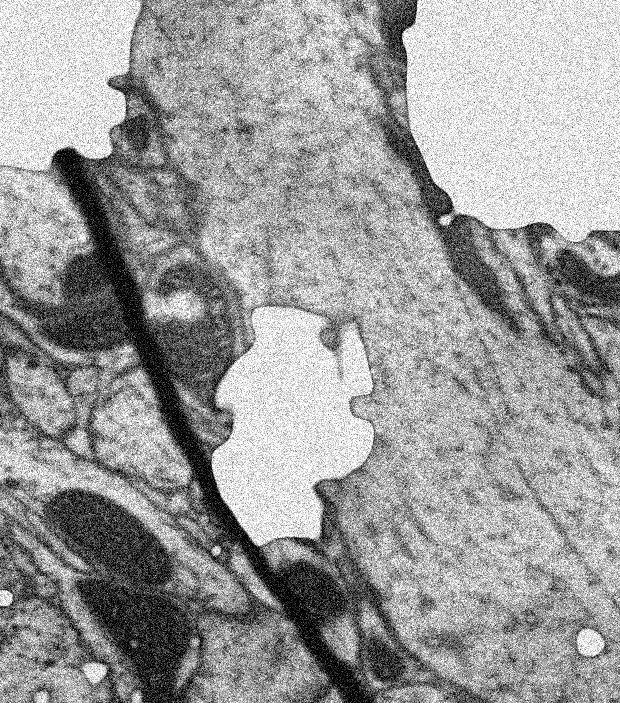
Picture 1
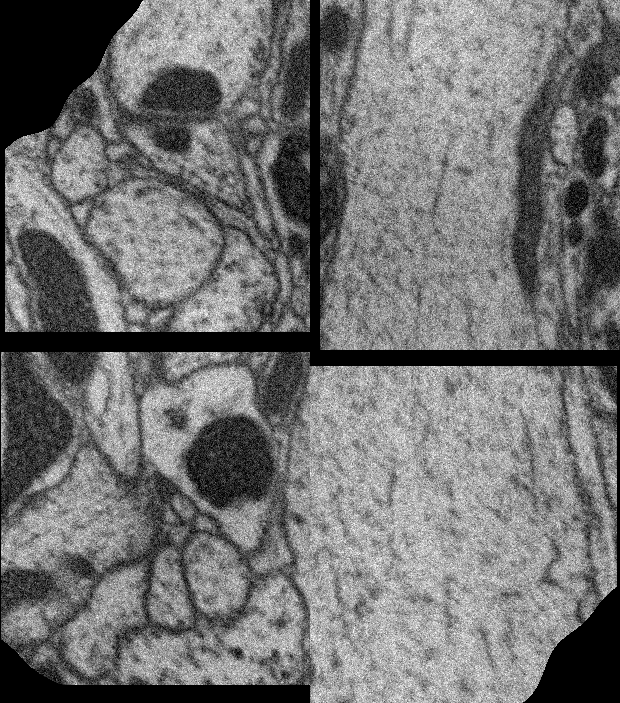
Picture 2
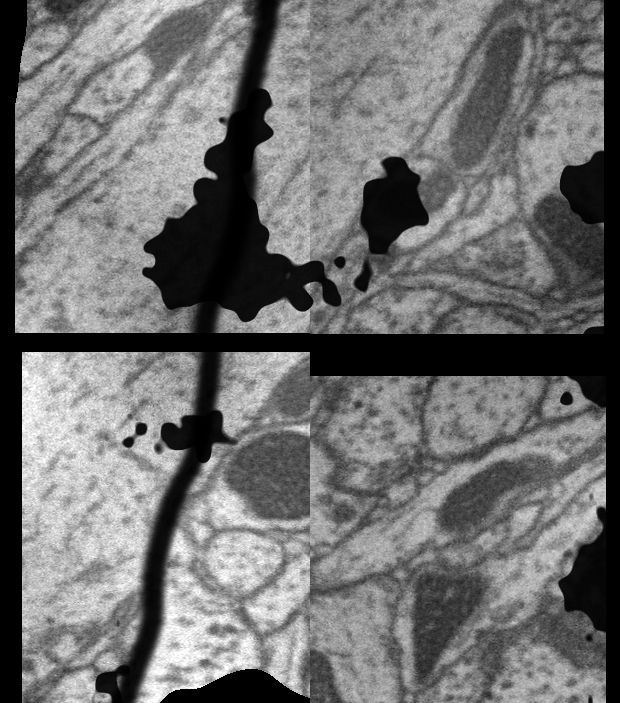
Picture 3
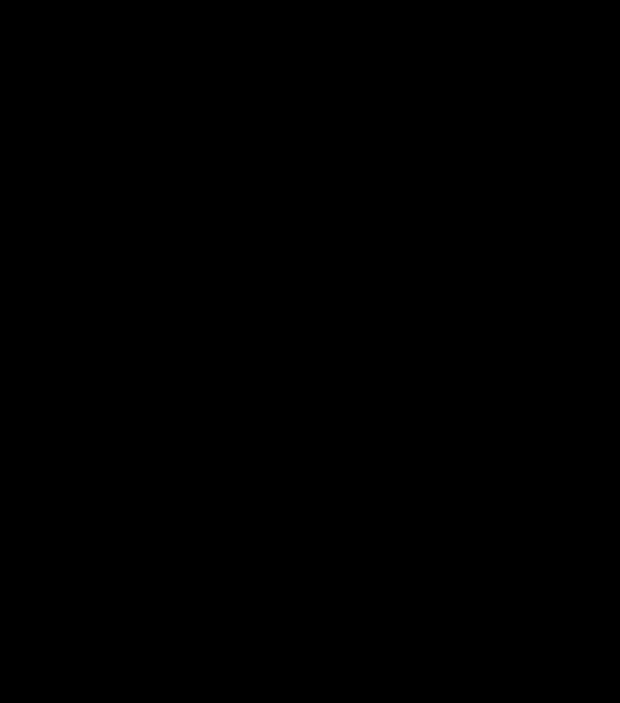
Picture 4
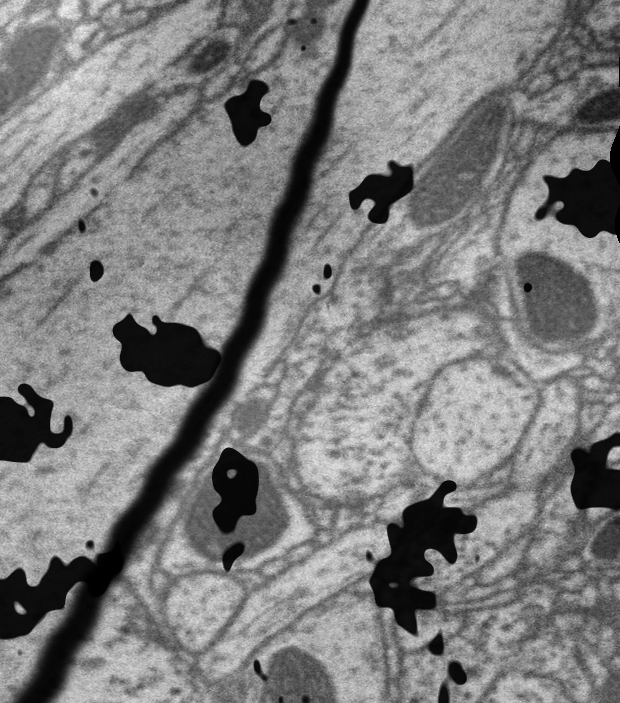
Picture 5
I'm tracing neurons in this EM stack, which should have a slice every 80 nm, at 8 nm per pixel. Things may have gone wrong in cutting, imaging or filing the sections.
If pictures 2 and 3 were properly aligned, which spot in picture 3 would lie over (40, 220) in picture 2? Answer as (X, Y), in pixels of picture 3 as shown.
(545, 451)

